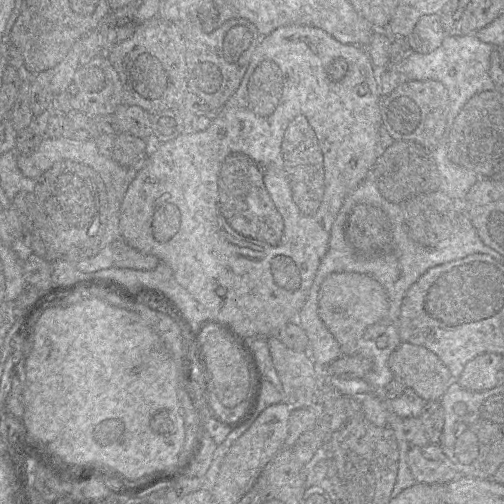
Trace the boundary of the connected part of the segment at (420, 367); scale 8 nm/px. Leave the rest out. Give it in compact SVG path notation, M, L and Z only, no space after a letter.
M401 343L391 354L388 365L394 378L407 388L414 390L426 402L439 401L454 381L448 368L434 353L422 346L410 343Z

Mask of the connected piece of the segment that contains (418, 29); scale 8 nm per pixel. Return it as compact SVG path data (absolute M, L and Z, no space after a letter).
M440 13L431 14L418 20L406 42L410 52L428 54L441 45L445 36Z

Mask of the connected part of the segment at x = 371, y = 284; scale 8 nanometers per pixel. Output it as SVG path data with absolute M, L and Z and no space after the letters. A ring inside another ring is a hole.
M337 272L327 276L318 296L318 313L340 345L342 355L354 355L365 330L385 318L389 311L388 295L374 278L356 272Z

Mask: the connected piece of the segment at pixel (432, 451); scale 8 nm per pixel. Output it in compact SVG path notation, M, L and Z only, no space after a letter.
M439 445L411 446L407 461L416 483L446 484L460 476Z

